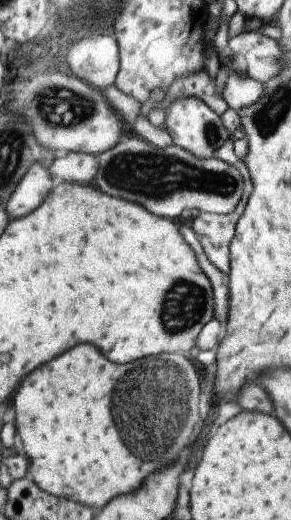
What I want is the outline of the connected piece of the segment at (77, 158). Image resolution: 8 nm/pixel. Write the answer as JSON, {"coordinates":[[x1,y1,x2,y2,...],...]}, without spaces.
{"coordinates":[[81,151,60,153,49,164,49,170,57,182,91,184,99,172,100,160,97,157]]}

